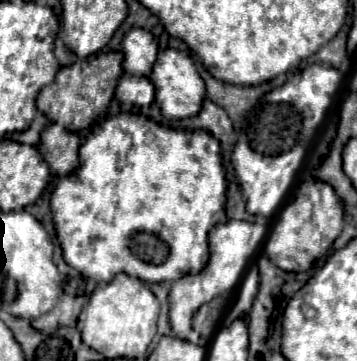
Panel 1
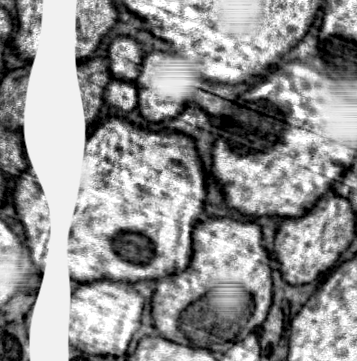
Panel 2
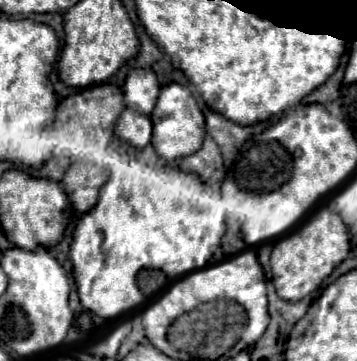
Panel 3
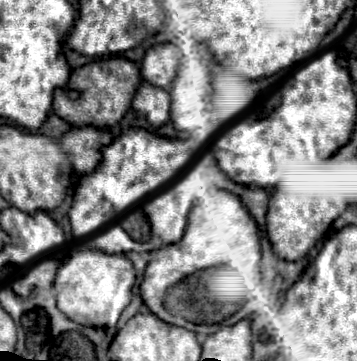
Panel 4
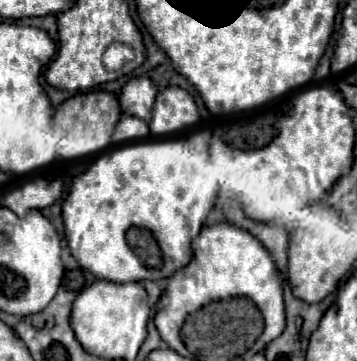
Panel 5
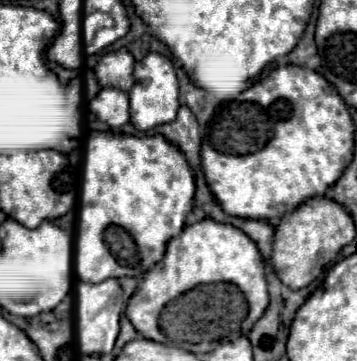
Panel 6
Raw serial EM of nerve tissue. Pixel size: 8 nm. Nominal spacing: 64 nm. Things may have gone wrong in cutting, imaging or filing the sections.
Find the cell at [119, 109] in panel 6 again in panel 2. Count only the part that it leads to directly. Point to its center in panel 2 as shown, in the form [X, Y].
[123, 96]

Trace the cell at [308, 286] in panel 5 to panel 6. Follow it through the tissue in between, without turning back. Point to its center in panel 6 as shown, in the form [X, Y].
[305, 242]

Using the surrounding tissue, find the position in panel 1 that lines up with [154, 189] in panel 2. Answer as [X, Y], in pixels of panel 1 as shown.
[172, 192]

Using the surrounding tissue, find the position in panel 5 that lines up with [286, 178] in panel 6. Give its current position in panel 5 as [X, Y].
[287, 182]

